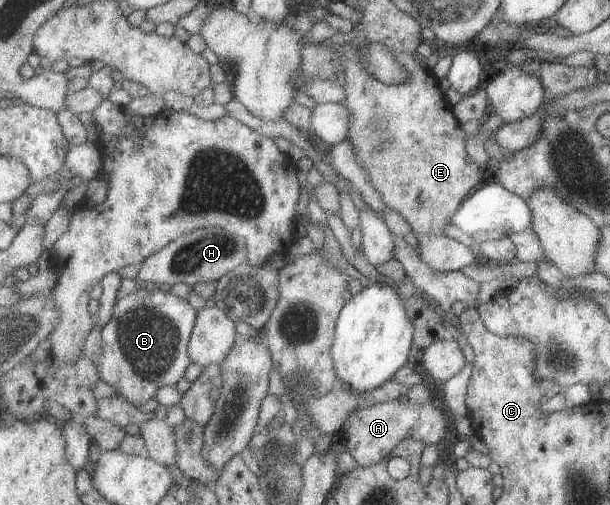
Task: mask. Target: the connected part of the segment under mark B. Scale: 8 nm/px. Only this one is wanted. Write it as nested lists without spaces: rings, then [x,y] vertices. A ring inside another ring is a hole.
[[[154,286],[117,300],[113,308],[113,317],[103,332],[103,355],[98,364],[101,381],[115,387],[117,396],[125,397],[131,405],[141,409],[149,399],[157,397],[157,391],[162,387],[175,385],[185,377],[187,367],[193,363],[189,344],[197,323],[198,311],[186,299]]]

